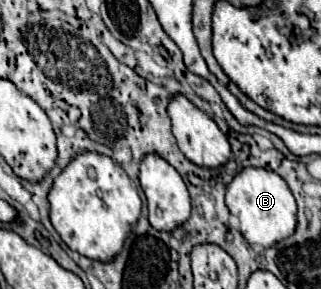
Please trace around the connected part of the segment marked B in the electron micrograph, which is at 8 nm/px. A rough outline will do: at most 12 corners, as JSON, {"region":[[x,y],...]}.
{"region":[[244,167],[226,205],[250,245],[296,229],[296,201],[270,169]]}

